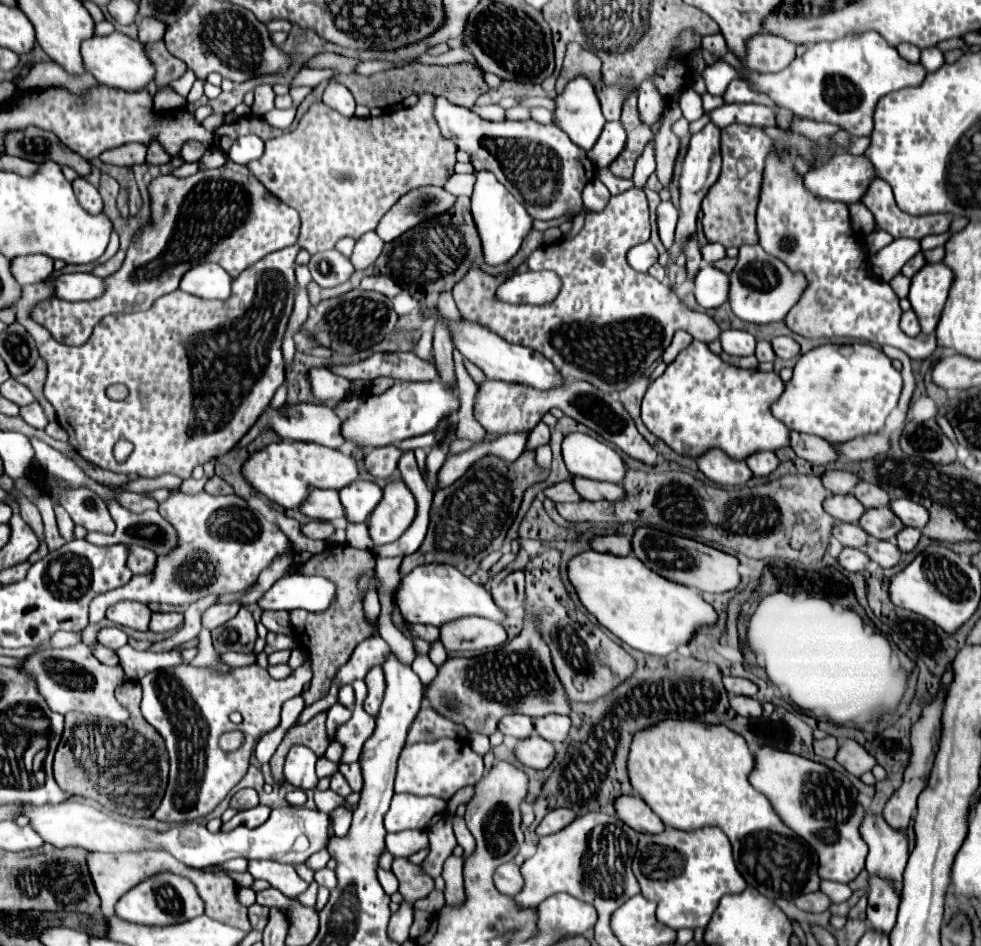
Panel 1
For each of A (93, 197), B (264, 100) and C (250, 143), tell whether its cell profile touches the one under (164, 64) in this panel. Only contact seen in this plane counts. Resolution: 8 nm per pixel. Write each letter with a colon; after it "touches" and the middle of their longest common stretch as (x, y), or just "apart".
A: apart
B: apart
C: apart

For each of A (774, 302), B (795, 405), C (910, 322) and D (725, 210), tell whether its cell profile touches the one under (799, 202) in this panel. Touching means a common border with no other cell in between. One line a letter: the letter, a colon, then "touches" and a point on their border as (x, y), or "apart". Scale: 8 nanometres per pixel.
A: touches (791, 269)
B: touches (827, 340)
C: touches (903, 330)
D: touches (759, 194)

